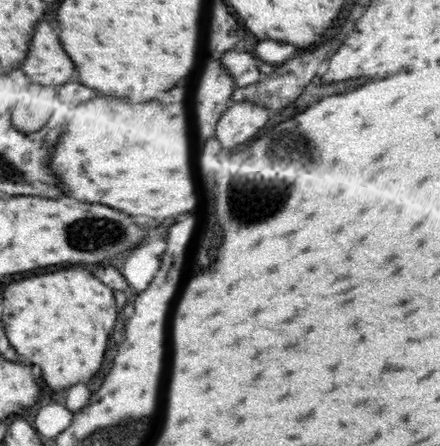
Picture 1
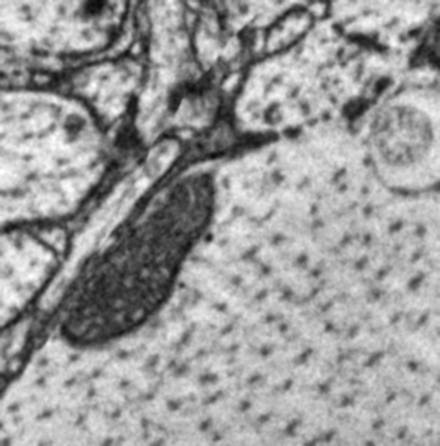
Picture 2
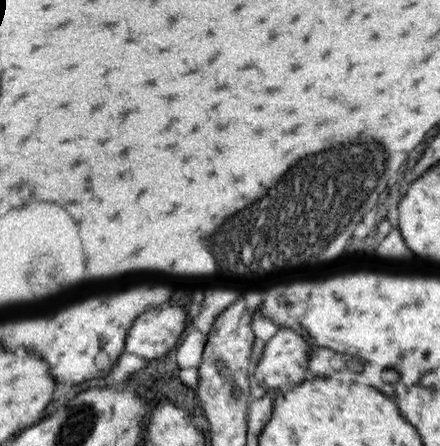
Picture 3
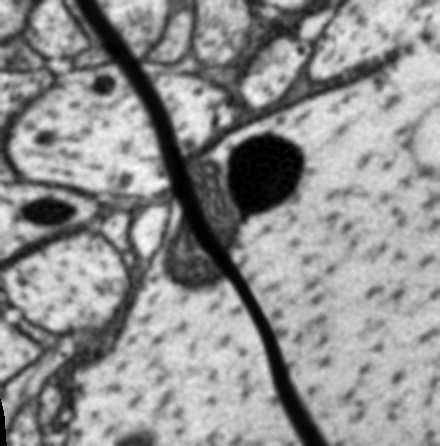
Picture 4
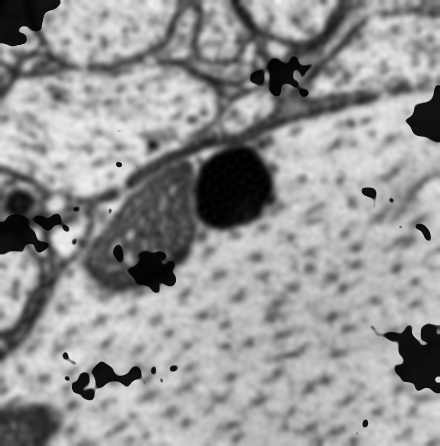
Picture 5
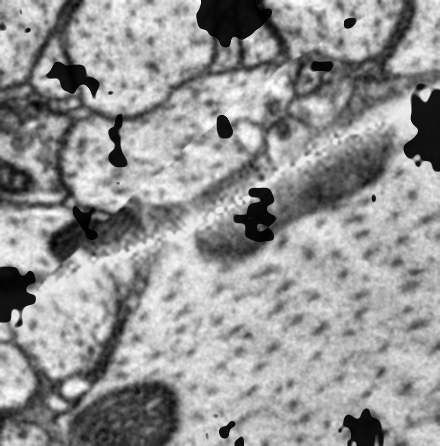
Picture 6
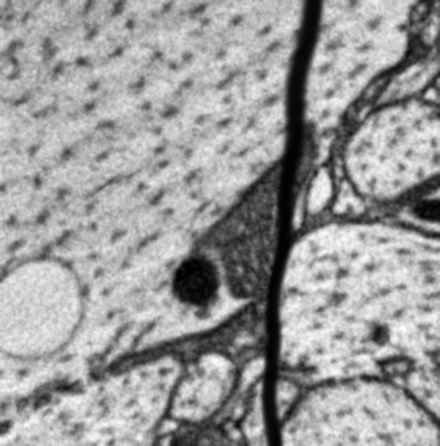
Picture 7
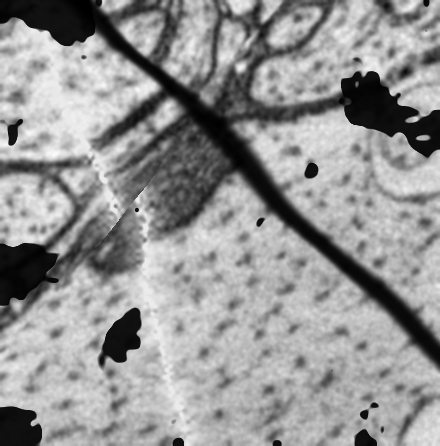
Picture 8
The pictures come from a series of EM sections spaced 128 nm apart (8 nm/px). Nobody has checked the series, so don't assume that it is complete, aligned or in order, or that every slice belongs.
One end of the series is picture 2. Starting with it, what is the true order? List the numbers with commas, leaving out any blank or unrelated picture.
2, 8, 3, 7, 4, 5, 1, 6

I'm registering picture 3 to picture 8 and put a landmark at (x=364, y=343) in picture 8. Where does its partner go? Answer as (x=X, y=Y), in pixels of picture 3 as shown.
(x=132, y=21)

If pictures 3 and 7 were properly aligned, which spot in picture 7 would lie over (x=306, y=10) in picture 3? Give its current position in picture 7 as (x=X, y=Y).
(x=248, y=29)

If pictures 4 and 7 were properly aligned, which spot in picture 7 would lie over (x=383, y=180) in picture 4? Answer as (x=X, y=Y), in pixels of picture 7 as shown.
(x=94, y=264)

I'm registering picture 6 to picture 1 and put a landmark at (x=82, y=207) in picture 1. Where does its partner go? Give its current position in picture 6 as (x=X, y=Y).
(x=55, y=208)

